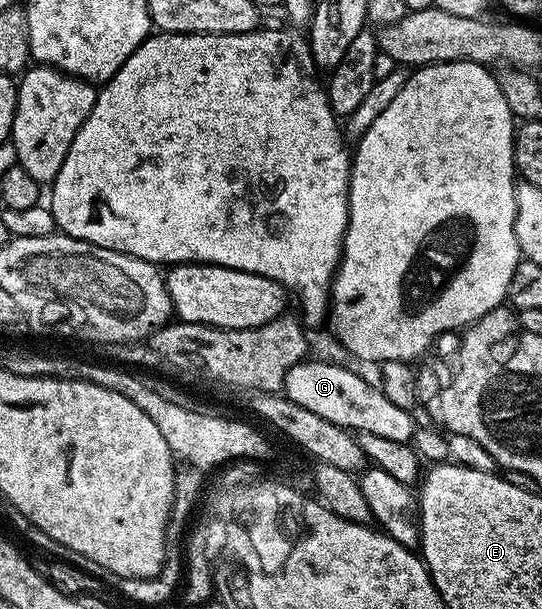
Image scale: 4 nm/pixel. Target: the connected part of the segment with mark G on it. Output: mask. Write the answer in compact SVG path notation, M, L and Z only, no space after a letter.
M312 359L292 365L284 388L286 398L316 413L316 417L332 421L332 425L340 425L351 433L363 431L376 433L376 437L388 437L388 441L411 442L416 428L411 412L394 405L382 388L373 382L370 384L364 376L338 363L321 363Z

